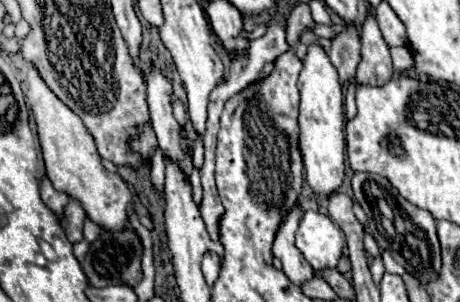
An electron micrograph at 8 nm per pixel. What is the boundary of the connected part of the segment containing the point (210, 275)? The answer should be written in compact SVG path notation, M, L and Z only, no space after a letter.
M206 253L202 259L202 273L208 285L214 285L220 271L220 257L216 253Z

